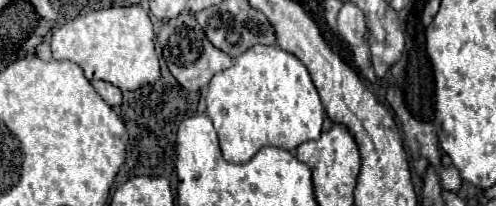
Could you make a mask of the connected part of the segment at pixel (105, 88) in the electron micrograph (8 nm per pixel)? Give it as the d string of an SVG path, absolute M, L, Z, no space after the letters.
M92 81L92 87L96 89L96 93L108 103L108 105L120 105L122 103L122 93L118 87L106 83L106 81Z

